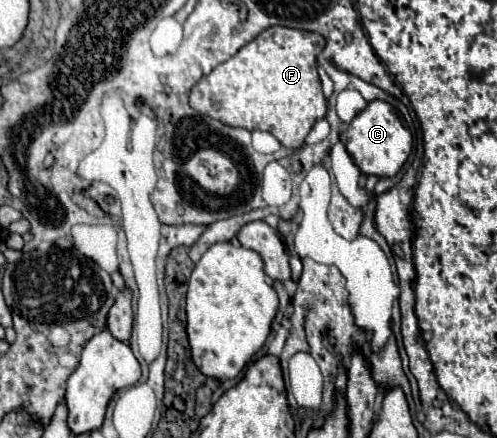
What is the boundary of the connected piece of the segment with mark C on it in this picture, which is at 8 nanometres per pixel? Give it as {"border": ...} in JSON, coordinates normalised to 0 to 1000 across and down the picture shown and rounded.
{"border":[[[748,228],[740,242],[712,265],[704,283],[684,301],[684,324],[696,333],[700,352],[712,361],[716,379],[732,397],[753,397],[765,406],[793,402],[817,370],[825,342],[829,342],[829,306],[817,297],[797,265],[797,251],[789,237],[773,228]]]}

